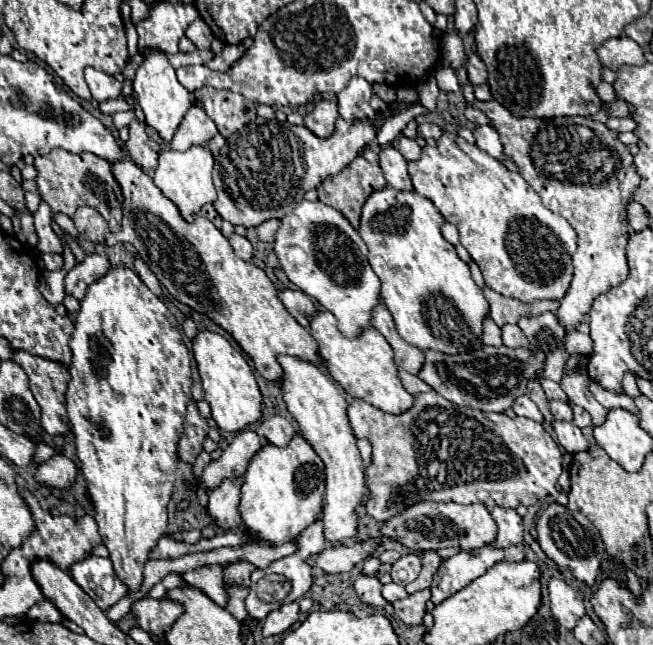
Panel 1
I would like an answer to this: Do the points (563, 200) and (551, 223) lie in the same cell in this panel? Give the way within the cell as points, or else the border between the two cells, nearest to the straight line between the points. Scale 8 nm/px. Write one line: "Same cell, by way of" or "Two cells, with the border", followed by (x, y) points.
Two cells, with the border (542, 199), (546, 208), (549, 208), (556, 214), (560, 214), (560, 216), (564, 216), (572, 227)

